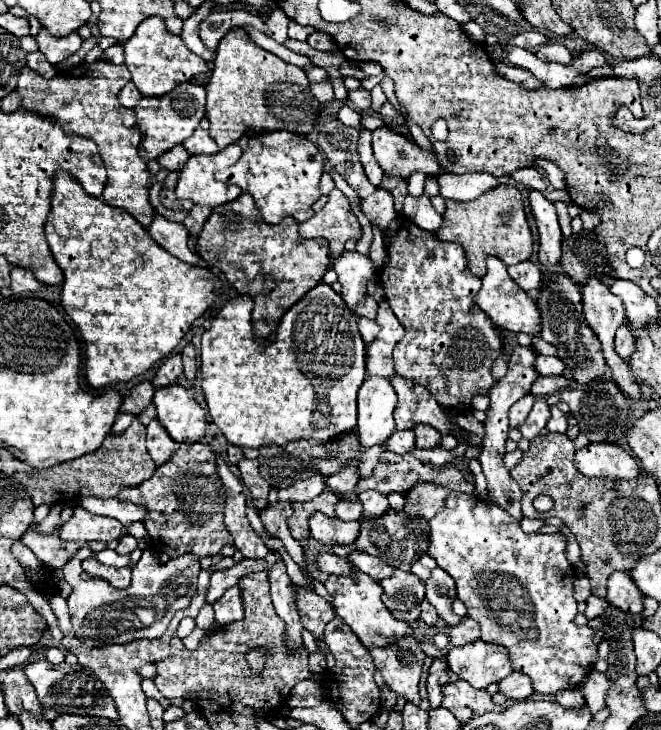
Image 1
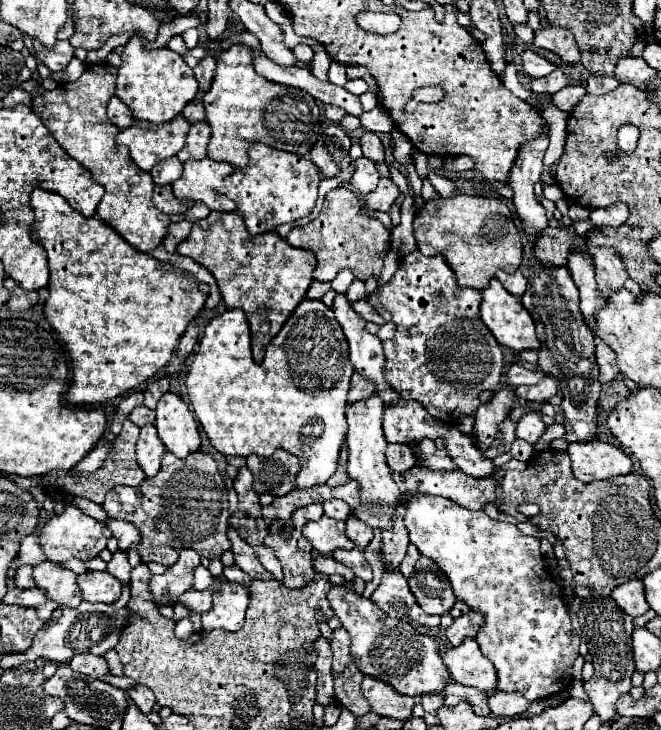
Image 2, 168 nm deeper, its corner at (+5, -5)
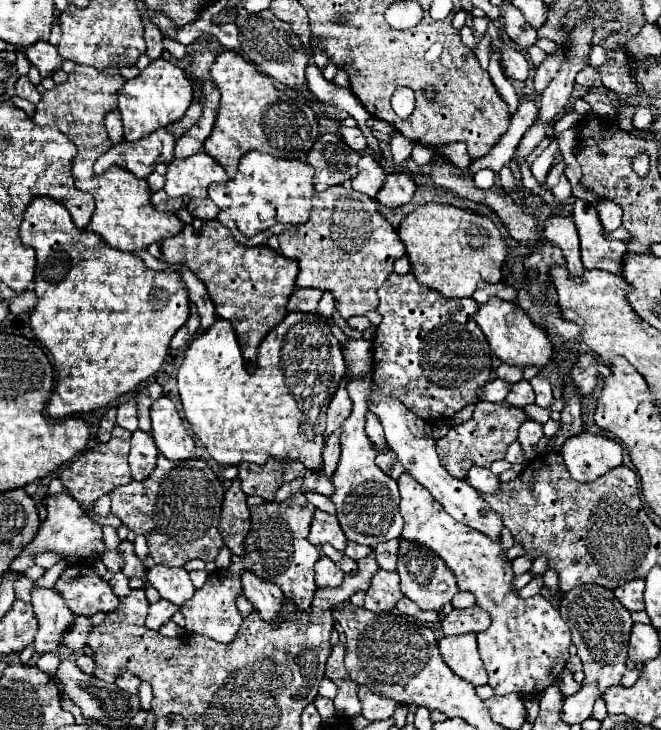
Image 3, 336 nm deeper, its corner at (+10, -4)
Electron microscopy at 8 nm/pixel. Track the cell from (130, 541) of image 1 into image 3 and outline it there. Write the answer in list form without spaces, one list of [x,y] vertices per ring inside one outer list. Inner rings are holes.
[[[114,572],[114,574],[112,574],[112,578],[110,578],[110,586],[112,586],[112,590],[114,590],[114,594],[116,594],[118,598],[130,594],[128,578],[126,578],[122,572]]]

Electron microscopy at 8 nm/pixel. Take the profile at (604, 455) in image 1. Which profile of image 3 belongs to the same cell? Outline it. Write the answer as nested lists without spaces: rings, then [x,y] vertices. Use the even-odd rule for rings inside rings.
[[[582,432],[562,444],[560,454],[578,482],[592,482],[608,470],[622,466],[622,446],[602,434]]]

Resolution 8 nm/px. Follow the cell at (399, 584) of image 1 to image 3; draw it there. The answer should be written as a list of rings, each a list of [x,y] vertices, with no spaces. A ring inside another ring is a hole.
[[[378,570],[374,574],[372,586],[366,592],[364,608],[370,610],[370,612],[388,612],[402,598],[404,598],[404,594],[400,592],[400,578],[398,578],[398,574],[396,572]]]

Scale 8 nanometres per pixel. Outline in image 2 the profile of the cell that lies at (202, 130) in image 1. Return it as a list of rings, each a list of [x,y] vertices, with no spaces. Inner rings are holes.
[[[207,121],[203,123],[195,123],[189,127],[187,133],[187,141],[185,147],[179,151],[179,161],[187,161],[187,159],[203,159],[207,157],[207,145],[209,145],[209,137],[211,137],[211,127]]]

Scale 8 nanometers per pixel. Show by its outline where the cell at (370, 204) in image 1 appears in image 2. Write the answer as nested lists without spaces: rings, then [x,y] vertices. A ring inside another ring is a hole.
[[[379,179],[377,189],[365,197],[365,207],[373,211],[389,211],[399,193],[401,193],[399,187],[391,179]]]

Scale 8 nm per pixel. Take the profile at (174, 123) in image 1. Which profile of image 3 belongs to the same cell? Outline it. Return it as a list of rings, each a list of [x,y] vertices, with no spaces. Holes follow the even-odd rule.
[[[154,130],[154,134],[148,134],[146,138],[140,138],[138,142],[118,142],[114,144],[106,154],[102,154],[96,164],[94,172],[102,174],[110,166],[120,166],[130,170],[136,178],[148,178],[154,172],[154,166],[164,162],[168,164],[174,160],[172,150],[174,150],[174,136],[164,130]]]

